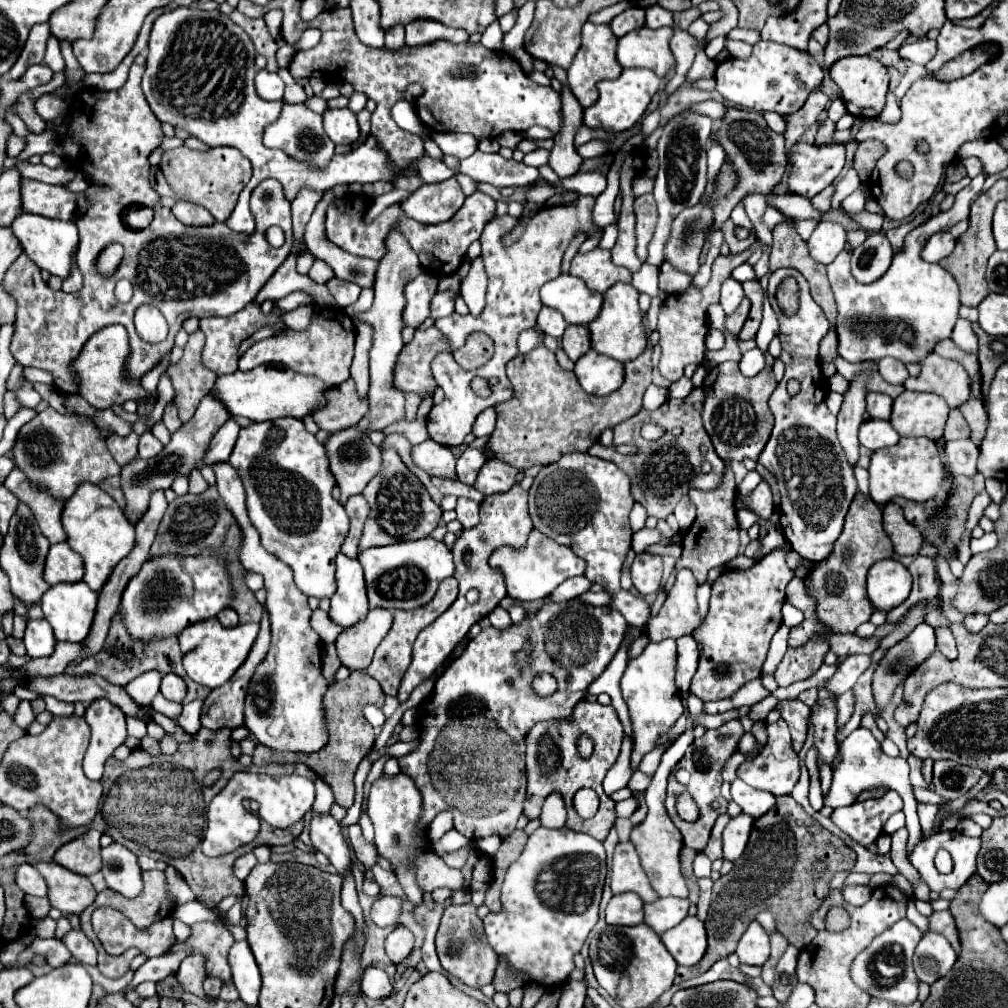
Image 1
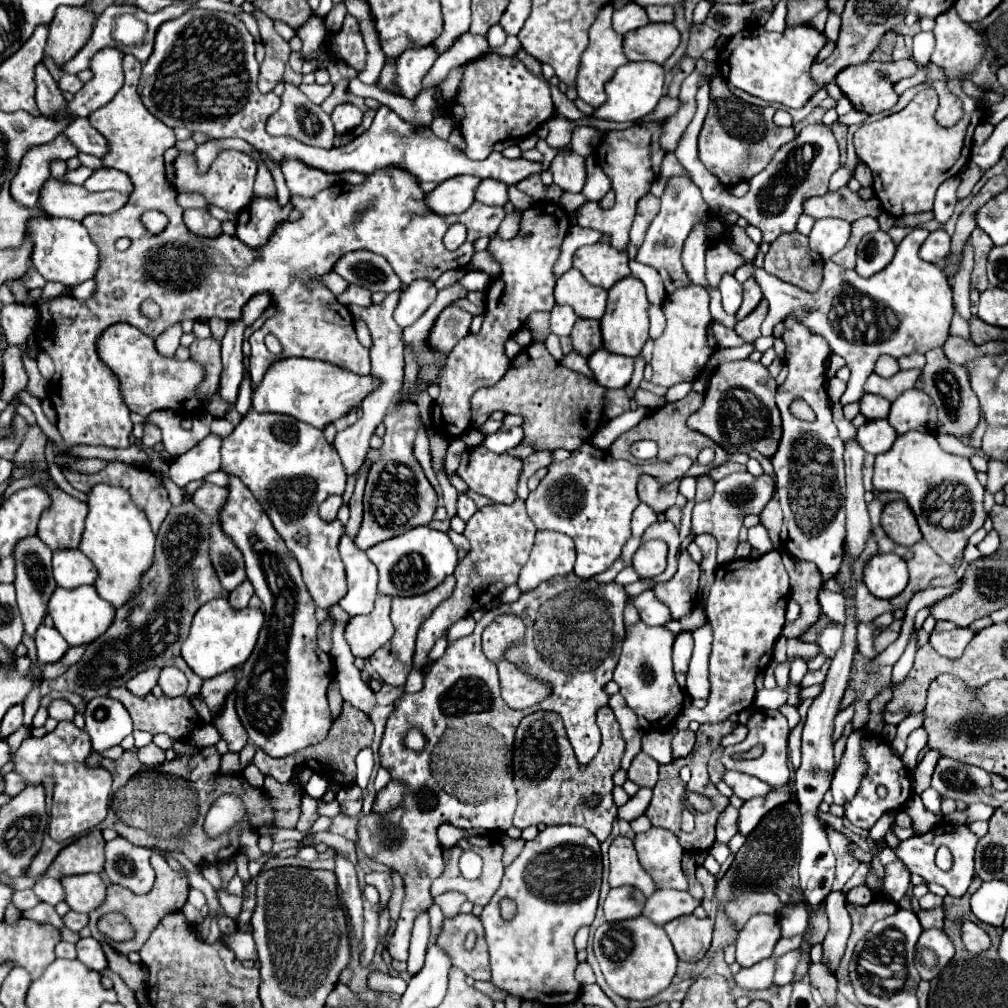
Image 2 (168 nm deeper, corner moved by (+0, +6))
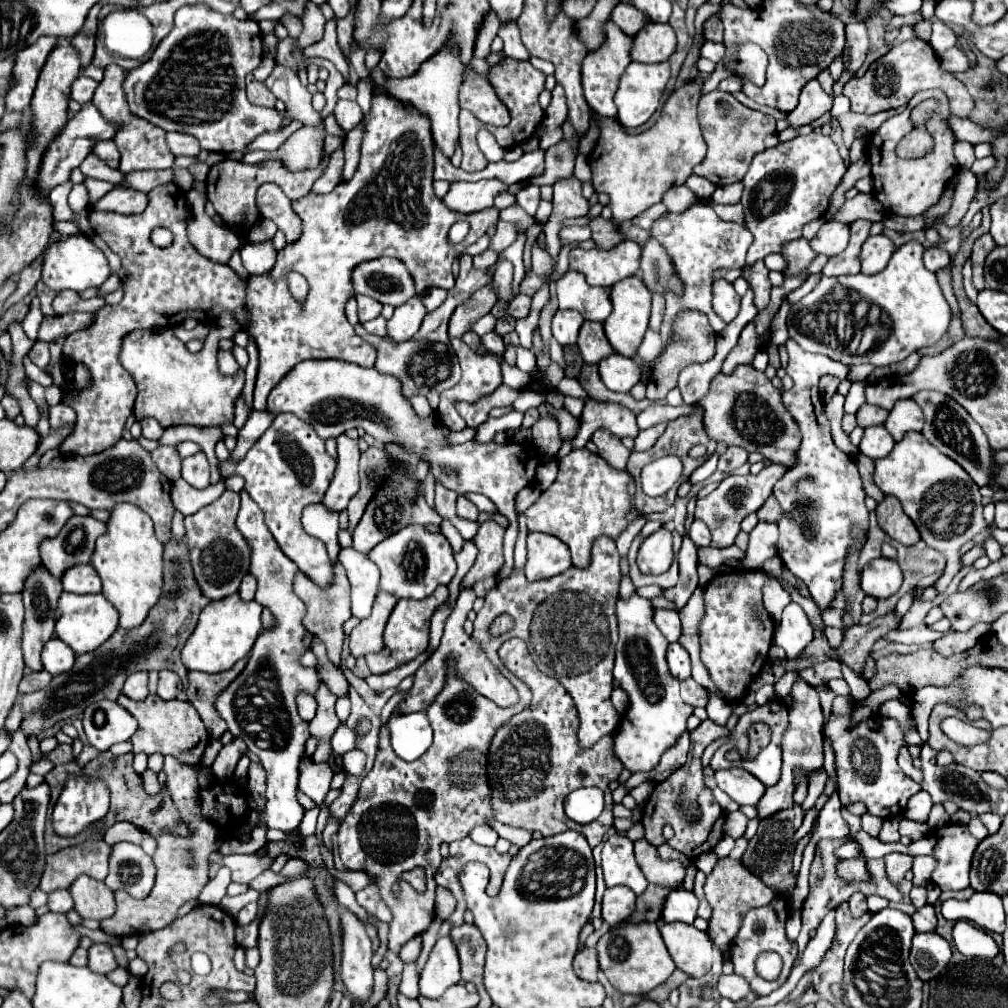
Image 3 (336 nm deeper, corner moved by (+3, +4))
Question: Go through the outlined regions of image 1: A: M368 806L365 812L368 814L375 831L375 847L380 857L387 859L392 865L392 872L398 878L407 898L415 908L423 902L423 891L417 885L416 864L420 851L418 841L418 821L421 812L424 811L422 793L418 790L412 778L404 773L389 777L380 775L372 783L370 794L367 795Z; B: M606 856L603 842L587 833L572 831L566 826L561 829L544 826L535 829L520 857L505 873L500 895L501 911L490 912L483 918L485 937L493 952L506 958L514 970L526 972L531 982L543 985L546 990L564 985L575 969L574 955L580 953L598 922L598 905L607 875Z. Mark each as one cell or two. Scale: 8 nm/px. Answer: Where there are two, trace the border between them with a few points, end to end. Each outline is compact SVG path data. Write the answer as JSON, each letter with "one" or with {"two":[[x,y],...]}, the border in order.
{"A":"one","B":"one"}

